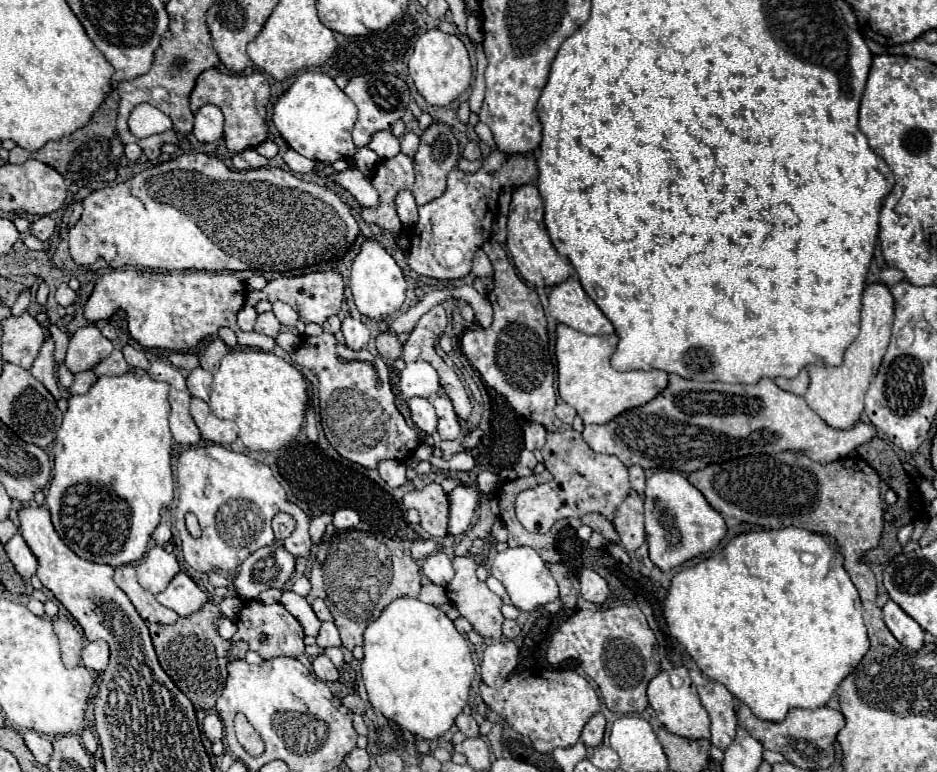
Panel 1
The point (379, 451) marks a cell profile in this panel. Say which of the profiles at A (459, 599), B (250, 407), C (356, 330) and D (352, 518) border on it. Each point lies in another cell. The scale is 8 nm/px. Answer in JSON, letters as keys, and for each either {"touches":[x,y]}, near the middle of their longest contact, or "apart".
{"A":"apart","B":{"touches":[297,365]},"C":{"touches":[354,350]},"D":"apart"}

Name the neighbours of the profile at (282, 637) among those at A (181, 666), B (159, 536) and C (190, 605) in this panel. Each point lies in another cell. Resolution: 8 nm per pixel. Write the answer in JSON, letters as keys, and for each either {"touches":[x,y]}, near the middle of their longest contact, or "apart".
{"A":{"touches":[245,641]},"B":"apart","C":"apart"}

